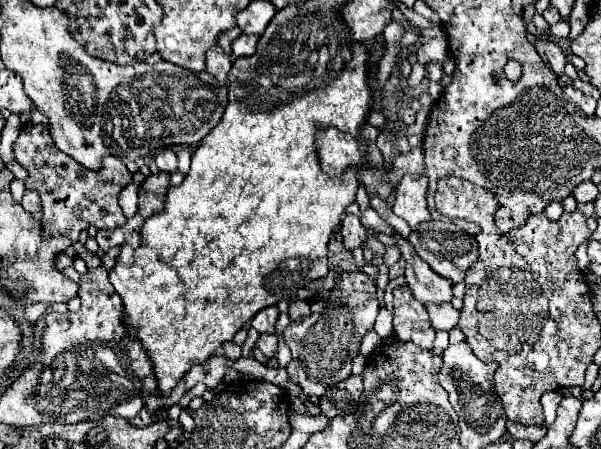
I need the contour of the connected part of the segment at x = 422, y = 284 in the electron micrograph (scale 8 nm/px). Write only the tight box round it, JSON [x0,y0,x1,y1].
[395,233,453,303]

